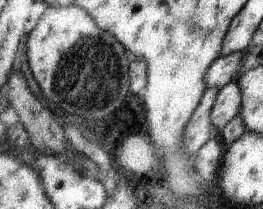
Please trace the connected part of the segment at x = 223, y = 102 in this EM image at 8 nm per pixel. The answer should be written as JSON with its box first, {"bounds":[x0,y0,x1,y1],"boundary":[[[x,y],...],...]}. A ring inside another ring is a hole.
{"bounds":[210,81,241,131],"boundary":[[[234,81],[223,86],[215,98],[210,118],[215,131],[227,126],[236,116],[241,107],[240,87]]]}

